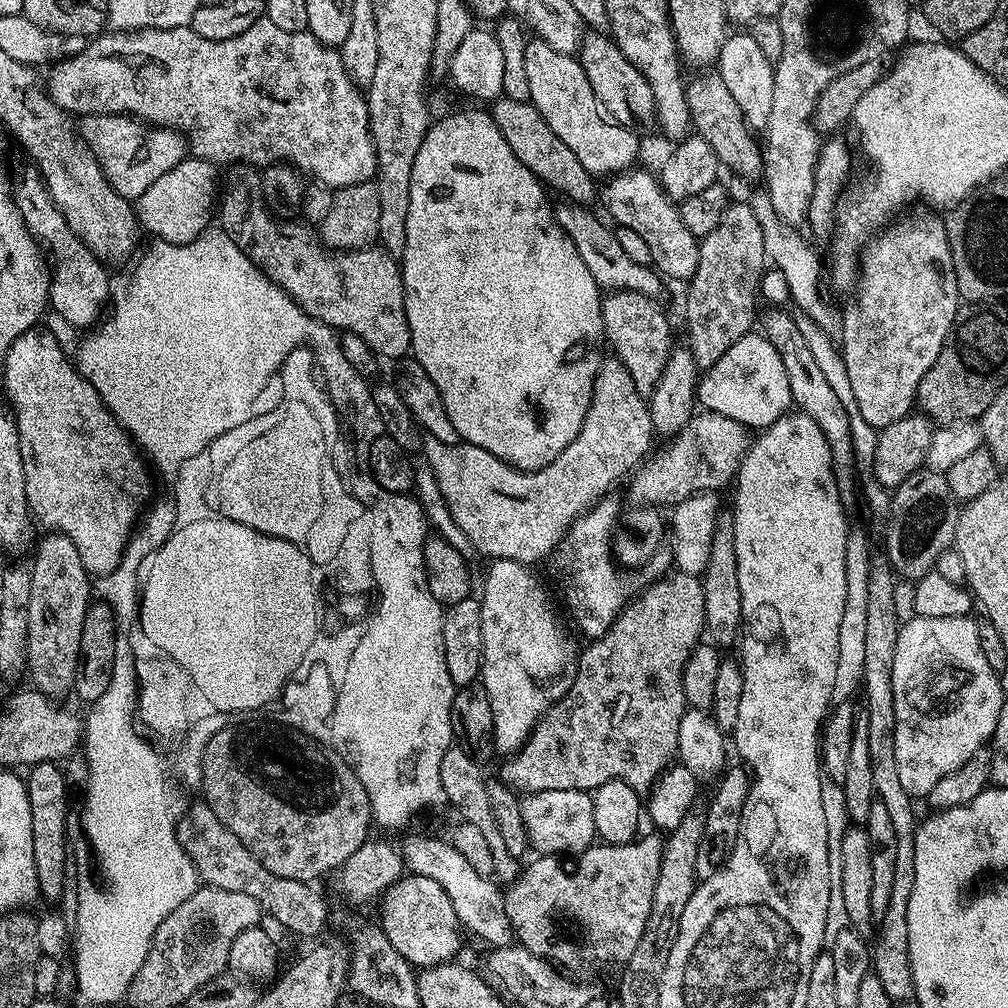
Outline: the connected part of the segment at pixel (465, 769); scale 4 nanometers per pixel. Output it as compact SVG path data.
M453 746L442 754L442 788L444 800L452 803L460 811L459 819L465 824L475 826L486 837L486 843L490 845L490 854L494 858L494 870L492 876L501 885L510 886L522 871L521 861L514 854L506 850L504 839L498 832L497 819L494 818L493 807L490 806L490 795L487 794L488 780L484 776L485 769L476 763L466 750L459 746Z

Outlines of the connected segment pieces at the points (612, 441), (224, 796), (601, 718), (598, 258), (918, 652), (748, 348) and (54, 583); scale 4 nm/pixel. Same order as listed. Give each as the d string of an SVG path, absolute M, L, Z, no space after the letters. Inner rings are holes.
M608 359L601 363L594 378L592 409L586 414L582 430L578 430L578 438L574 438L574 442L570 442L570 446L566 446L566 450L562 450L562 454L558 454L558 458L554 458L550 466L539 468L537 472L521 472L473 444L451 444L439 441L434 436L423 437L423 463L434 474L438 490L442 490L442 498L458 526L460 536L468 539L482 555L492 560L513 560L529 566L535 565L535 560L540 560L543 556L544 559L551 557L576 517L601 497L607 497L611 491L609 489L649 455L648 447L654 441L649 401L634 386L630 370L626 370L620 360Z
M276 722L229 724L210 738L202 758L200 779L205 804L267 870L282 878L316 882L327 872L340 870L350 854L370 839L368 827L374 824L372 807L355 770L339 752L295 728Z
M679 570L673 573L650 585L636 601L625 604L608 633L593 639L589 648L579 653L576 677L568 693L545 712L524 747L501 766L499 779L509 788L524 794L571 788L594 790L607 780L624 780L641 794L651 793L656 787L678 756L678 726L682 726L686 711L682 674L690 654L706 632L701 577Z
M571 202L555 209L556 220L566 230L568 237L582 254L582 262L586 262L586 270L594 274L594 282L599 284L601 289L612 292L640 292L644 296L653 298L659 297L660 280L662 276L655 267L647 264L634 262L626 250L622 250L622 242L618 242L615 231L607 228L598 217L592 213L593 209L588 206L581 206Z
M916 616L913 620L901 623L898 634L898 646L894 646L894 759L898 762L898 778L906 794L913 798L927 797L930 790L946 774L954 774L958 766L970 762L978 749L985 747L994 734L994 726L998 726L998 714L1006 702L1004 688L1000 685L1001 673L994 671L990 662L982 654L982 646L978 646L978 626L972 616L962 618L922 618Z
M749 334L738 338L738 342L734 342L734 346L730 346L730 350L726 350L726 354L722 354L722 358L718 358L718 362L714 362L714 366L699 377L698 400L707 411L717 412L726 418L734 418L734 422L745 424L750 430L770 427L793 407L790 378L786 378L786 366L782 364L778 350L763 334Z
M53 531L35 545L30 571L30 626L28 627L27 675L32 675L35 691L49 698L71 693L80 667L82 626L90 607L90 573L78 556L70 537ZM41 543L41 544L40 544ZM36 556L36 557L35 557Z

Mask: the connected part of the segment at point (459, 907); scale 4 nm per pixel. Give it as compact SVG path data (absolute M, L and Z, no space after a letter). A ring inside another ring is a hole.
M408 836L398 851L404 857L405 869L411 875L422 878L434 878L442 890L446 890L446 898L450 898L450 906L454 906L454 914L465 929L468 928L480 940L485 940L492 948L506 948L513 943L514 931L508 911L504 908L505 893L495 879L478 874L456 847L447 839L435 840L432 836Z

